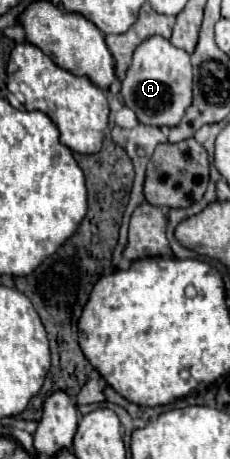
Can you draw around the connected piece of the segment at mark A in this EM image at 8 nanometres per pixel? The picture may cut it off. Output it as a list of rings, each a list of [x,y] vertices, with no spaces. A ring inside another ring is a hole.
[[[150,37],[134,51],[134,61],[122,81],[120,91],[124,105],[136,113],[140,123],[156,127],[174,127],[182,121],[192,101],[192,65],[184,49],[174,47],[164,37]]]

